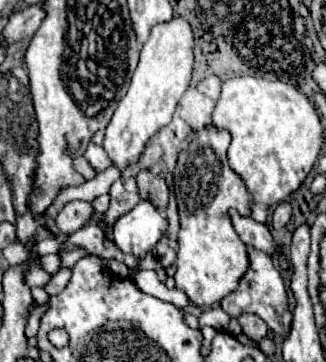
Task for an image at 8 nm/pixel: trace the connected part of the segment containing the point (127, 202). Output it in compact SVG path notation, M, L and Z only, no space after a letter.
M119 180L111 186L109 196L111 196L111 206L101 218L101 222L107 226L113 226L121 216L125 216L129 210L133 210L133 206L141 200L137 192L127 192Z

